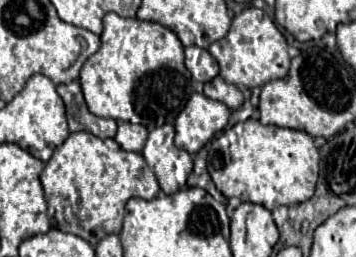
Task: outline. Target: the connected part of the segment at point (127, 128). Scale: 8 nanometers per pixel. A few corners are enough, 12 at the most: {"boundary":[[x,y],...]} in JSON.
{"boundary":[[119,122],[115,140],[123,150],[141,152],[147,128]]}

